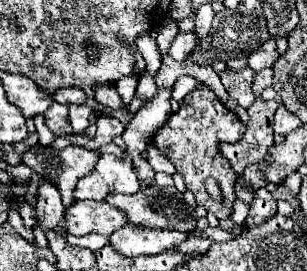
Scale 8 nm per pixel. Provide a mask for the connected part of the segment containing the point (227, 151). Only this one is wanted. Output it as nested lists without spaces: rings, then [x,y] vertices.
[[[257,98],[257,100],[247,108],[251,120],[249,120],[249,124],[247,124],[245,136],[243,136],[237,144],[221,144],[221,152],[229,158],[233,170],[235,170],[237,174],[241,174],[247,166],[257,164],[259,160],[263,160],[263,158],[267,156],[267,150],[273,146],[273,114],[275,114],[277,108],[279,108],[279,100],[267,100],[267,102],[265,102],[265,100]]]

